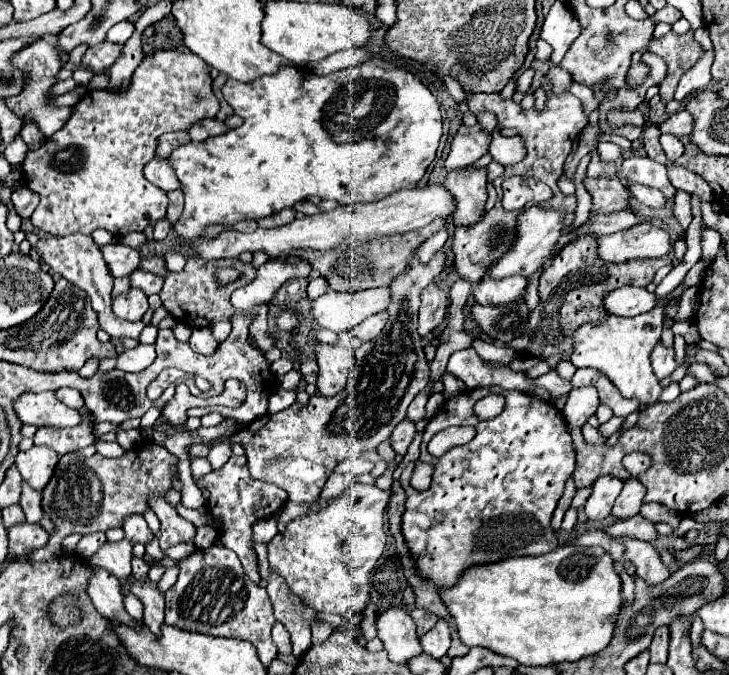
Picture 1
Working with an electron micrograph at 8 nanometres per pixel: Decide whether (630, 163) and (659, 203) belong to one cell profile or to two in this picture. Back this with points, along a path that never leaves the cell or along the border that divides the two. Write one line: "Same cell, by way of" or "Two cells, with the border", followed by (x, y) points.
Two cells, with the border (624, 181), (646, 185), (647, 187), (658, 189), (666, 197), (666, 200), (670, 204)

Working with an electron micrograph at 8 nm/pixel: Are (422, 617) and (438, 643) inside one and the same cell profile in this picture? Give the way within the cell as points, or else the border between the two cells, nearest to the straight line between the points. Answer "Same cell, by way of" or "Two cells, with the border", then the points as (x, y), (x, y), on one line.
Two cells, with the border (419, 638), (421, 638), (423, 635), (426, 635), (427, 631), (433, 629), (433, 627), (437, 624), (437, 621), (439, 621), (440, 618)

